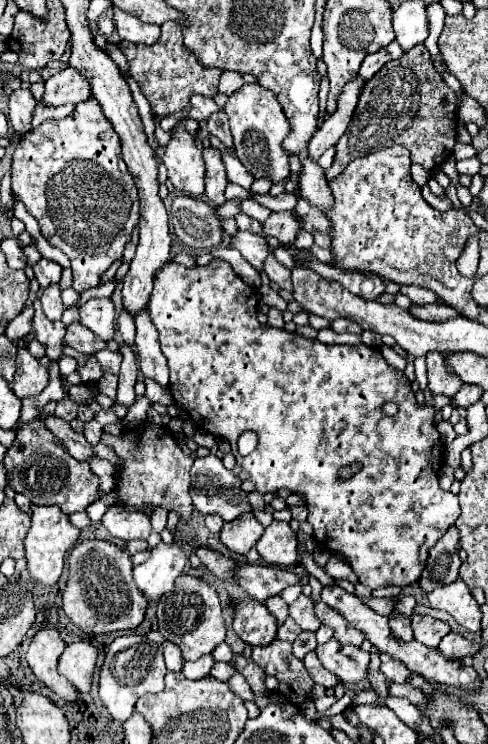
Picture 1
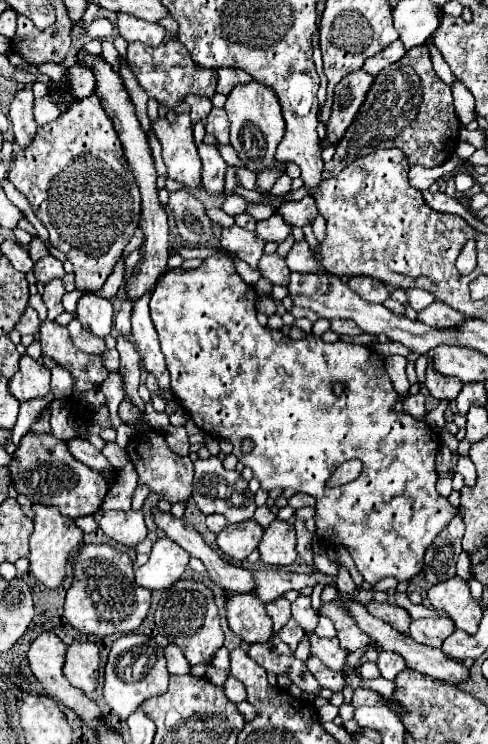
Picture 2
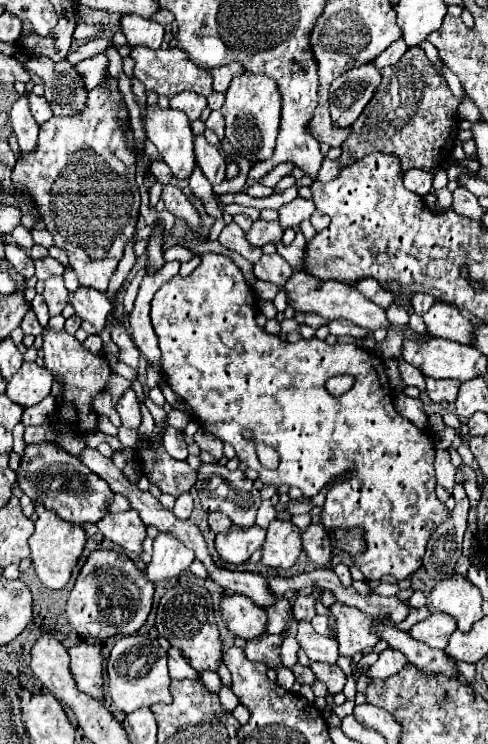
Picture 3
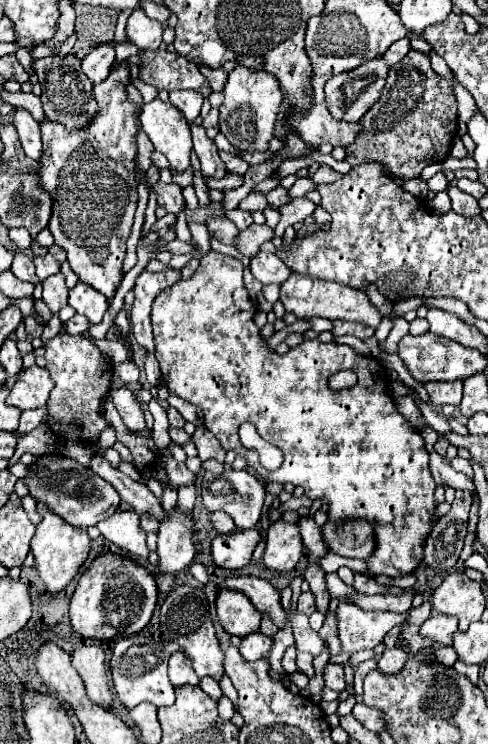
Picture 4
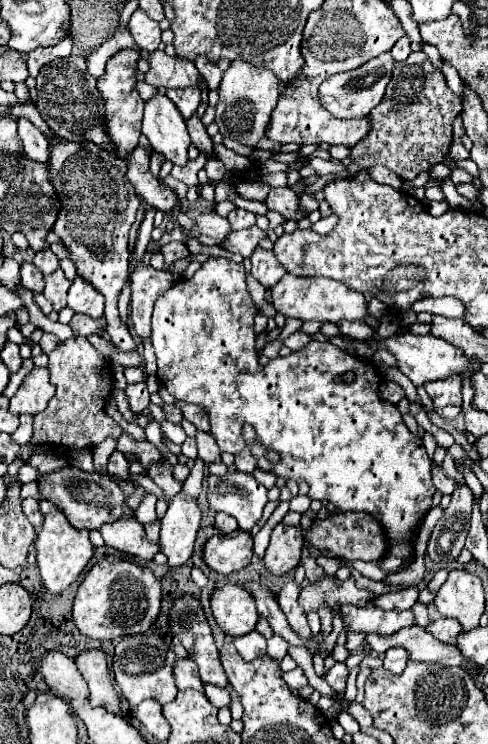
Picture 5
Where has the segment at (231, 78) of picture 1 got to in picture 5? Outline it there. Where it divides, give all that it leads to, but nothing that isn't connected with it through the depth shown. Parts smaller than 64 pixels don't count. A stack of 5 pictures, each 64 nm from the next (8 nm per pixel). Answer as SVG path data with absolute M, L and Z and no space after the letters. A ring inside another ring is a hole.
M198 56L198 58L194 60L194 64L196 64L198 72L202 74L202 78L206 80L208 88L210 88L210 90L216 90L216 88L220 86L220 80L222 80L222 70L218 68L218 64L210 62L206 56Z

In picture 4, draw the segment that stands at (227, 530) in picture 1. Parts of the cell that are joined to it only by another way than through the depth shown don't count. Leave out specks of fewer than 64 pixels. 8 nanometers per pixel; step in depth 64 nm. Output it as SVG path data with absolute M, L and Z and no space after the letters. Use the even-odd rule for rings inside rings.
M254 528L236 530L232 534L218 534L210 544L212 562L224 570L240 570L250 562L256 540L260 540L260 532Z

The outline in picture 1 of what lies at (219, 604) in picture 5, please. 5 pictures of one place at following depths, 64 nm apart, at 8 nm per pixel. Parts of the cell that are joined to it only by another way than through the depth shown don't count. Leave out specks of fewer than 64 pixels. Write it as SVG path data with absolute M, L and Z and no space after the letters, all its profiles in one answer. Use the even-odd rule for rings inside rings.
M244 598L234 602L234 618L232 618L234 632L250 646L264 646L276 638L276 620L254 598Z

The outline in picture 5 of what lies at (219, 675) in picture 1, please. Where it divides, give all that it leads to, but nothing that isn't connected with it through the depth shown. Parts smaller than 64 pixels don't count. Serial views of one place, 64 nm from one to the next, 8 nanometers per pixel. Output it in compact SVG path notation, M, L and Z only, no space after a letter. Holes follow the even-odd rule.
M206 684L204 694L206 694L206 698L210 700L210 704L212 704L212 706L216 706L216 708L230 708L232 698L230 698L230 694L228 694L228 690L226 690L226 688L218 688L218 686Z

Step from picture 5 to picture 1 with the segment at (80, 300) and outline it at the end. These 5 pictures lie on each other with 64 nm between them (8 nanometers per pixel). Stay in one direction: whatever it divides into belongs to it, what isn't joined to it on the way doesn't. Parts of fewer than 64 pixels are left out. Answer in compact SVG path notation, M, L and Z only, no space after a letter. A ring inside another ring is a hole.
M90 298L80 306L80 322L102 340L110 340L116 332L116 310L108 298Z

